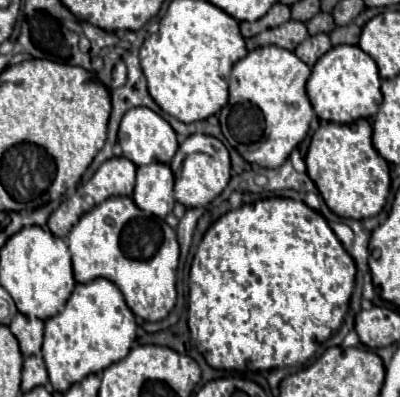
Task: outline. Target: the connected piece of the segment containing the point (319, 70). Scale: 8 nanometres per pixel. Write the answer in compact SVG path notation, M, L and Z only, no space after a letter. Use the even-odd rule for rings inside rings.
M334 46L328 50L314 64L306 92L316 116L338 124L350 124L358 118L372 118L382 102L378 66L360 46Z

